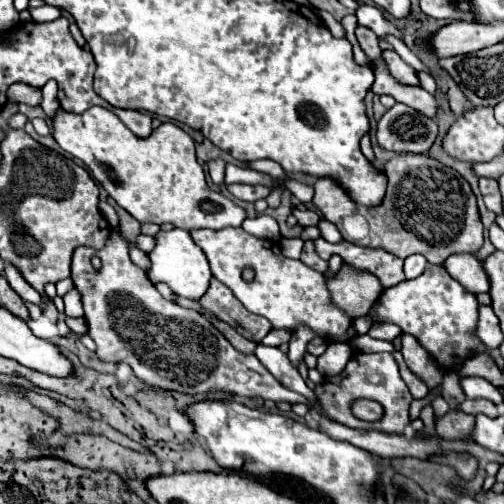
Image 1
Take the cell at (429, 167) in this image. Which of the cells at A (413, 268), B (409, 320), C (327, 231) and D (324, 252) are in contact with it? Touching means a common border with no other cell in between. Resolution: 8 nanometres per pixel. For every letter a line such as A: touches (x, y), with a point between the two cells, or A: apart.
A: touches (420, 254)
B: touches (436, 264)
C: touches (332, 223)
D: touches (384, 249)

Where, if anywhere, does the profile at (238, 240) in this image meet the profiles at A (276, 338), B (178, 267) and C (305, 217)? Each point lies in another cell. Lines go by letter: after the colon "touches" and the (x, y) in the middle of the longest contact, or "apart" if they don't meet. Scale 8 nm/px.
A: touches (282, 328)
B: touches (201, 251)
C: apart

